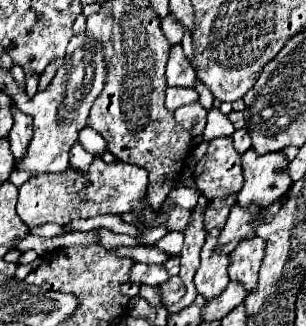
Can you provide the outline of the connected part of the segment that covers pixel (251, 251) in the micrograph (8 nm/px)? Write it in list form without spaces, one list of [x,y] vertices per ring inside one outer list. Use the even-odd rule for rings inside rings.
[[[251,237],[241,239],[237,247],[229,253],[229,277],[233,281],[241,281],[247,291],[253,291],[257,285],[257,273],[263,261],[263,247],[265,239]]]

